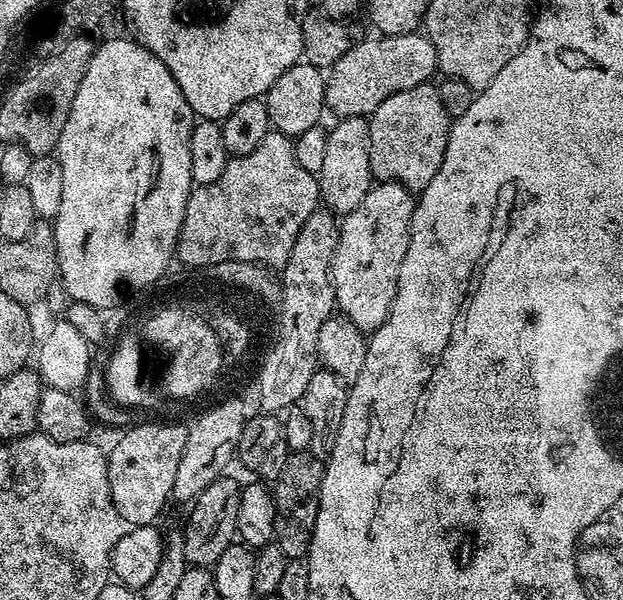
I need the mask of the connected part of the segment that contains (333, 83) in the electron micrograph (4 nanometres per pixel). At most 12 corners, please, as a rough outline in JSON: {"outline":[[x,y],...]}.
{"outline":[[427,35],[362,38],[326,74],[325,107],[371,115],[438,70]]}

